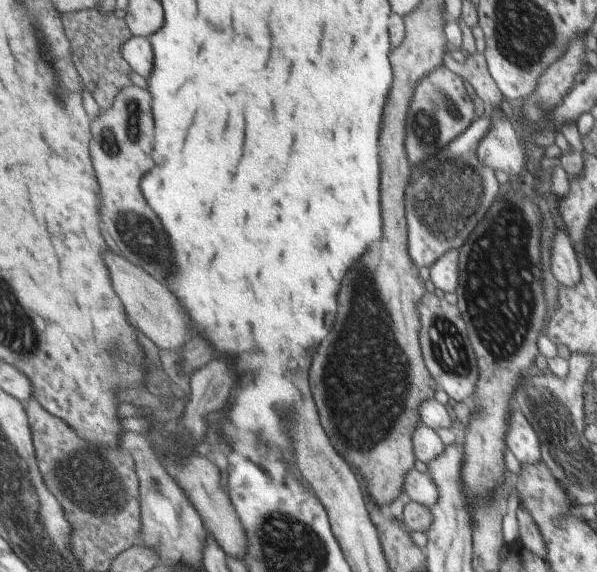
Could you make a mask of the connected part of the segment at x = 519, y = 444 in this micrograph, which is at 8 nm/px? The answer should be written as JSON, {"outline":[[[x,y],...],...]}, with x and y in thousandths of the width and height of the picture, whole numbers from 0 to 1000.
{"outline":[[[871,719],[856,729],[856,764],[849,764],[848,776],[871,811],[896,811],[905,804],[896,752]]]}

